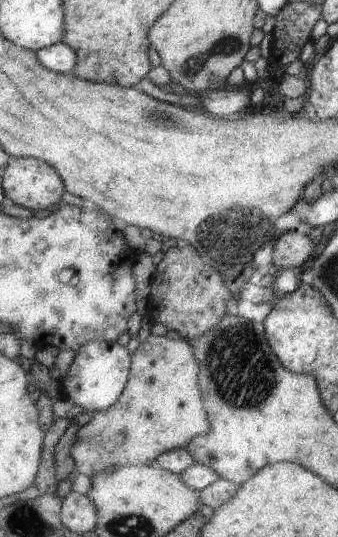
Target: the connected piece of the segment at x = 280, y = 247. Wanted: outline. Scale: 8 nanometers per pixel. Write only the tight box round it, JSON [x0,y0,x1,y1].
[272,230,313,269]

